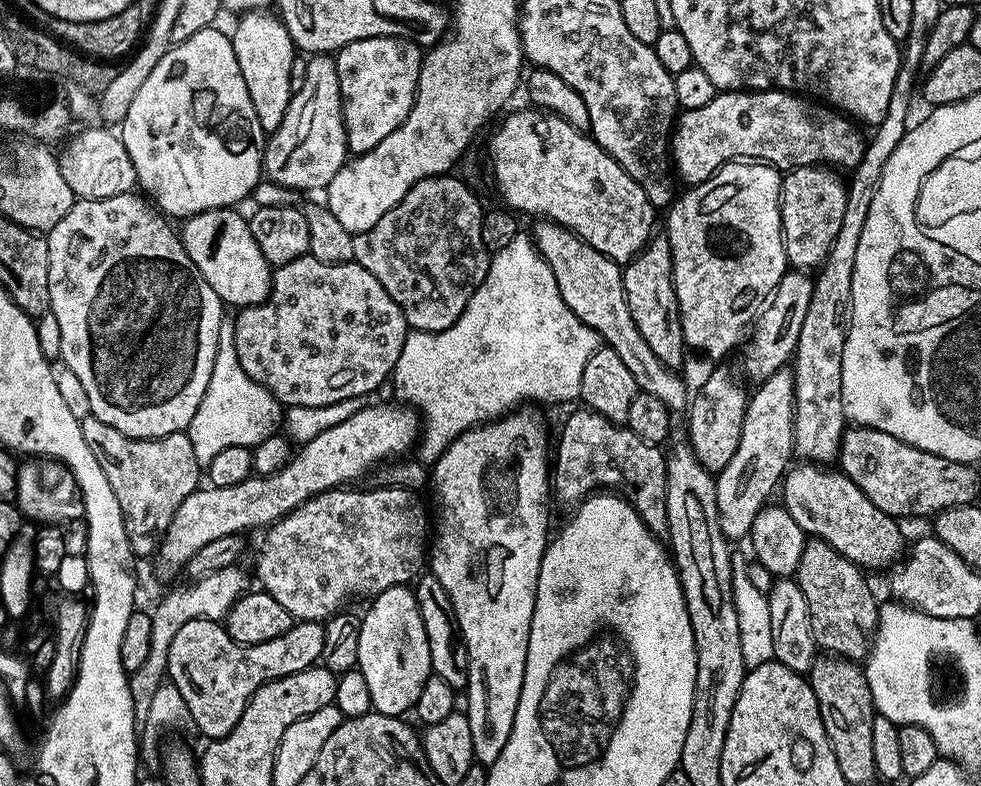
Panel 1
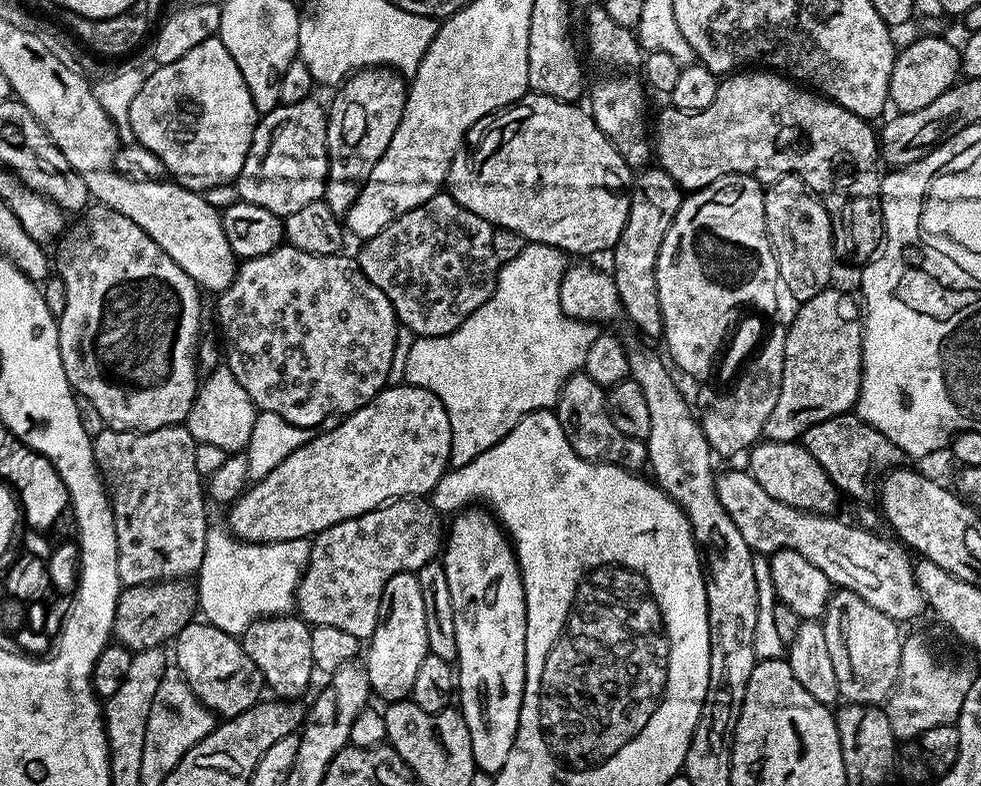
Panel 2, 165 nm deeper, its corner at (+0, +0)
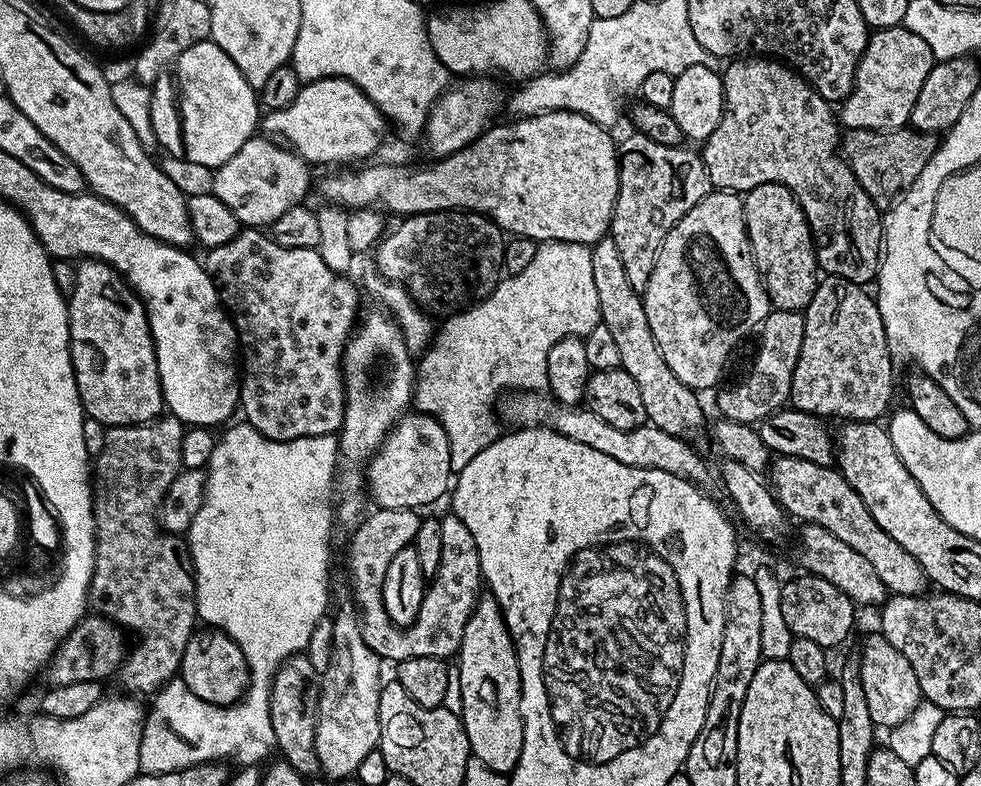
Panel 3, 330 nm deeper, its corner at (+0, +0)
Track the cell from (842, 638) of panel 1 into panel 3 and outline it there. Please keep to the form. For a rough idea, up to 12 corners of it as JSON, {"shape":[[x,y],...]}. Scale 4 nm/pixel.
{"shape":[[884,636],[858,663],[871,720],[896,728],[923,699],[910,662]]}

